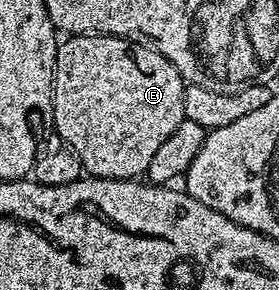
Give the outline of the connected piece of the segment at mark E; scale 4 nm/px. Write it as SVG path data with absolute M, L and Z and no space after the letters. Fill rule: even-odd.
M71 35L59 42L56 53L54 121L52 127L61 139L68 141L68 145L72 145L72 149L76 149L76 153L82 162L83 172L87 176L96 179L138 179L145 176L156 149L160 149L160 145L164 145L164 141L168 141L168 137L172 137L176 125L180 125L180 121L186 118L184 113L184 89L186 86L182 74L159 51L155 51L153 46L147 45L145 42L135 41L133 38L117 39L115 35Z

